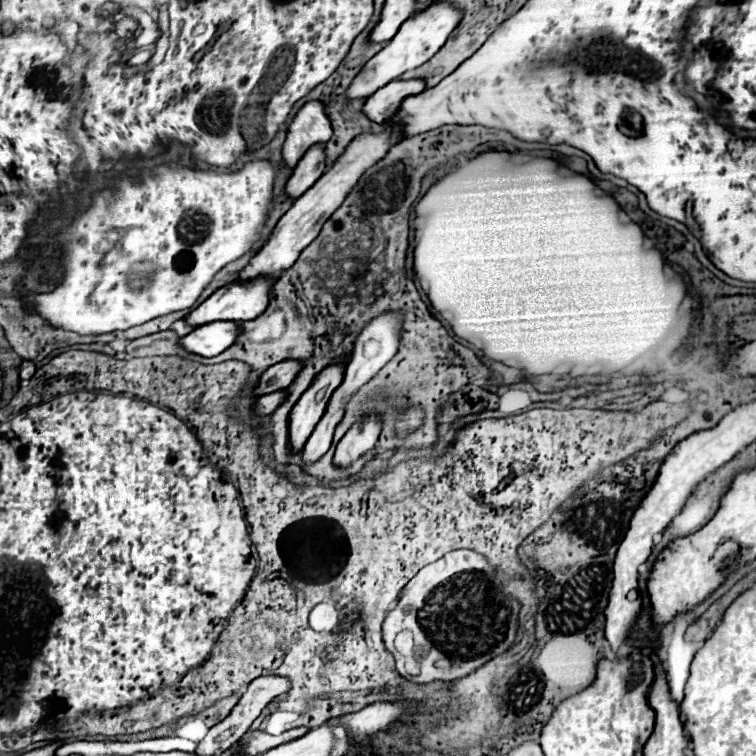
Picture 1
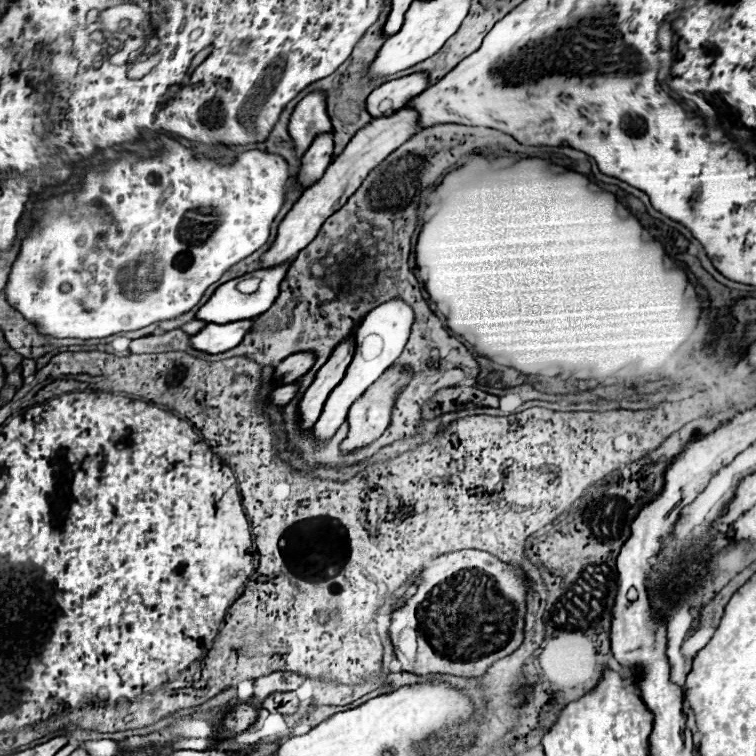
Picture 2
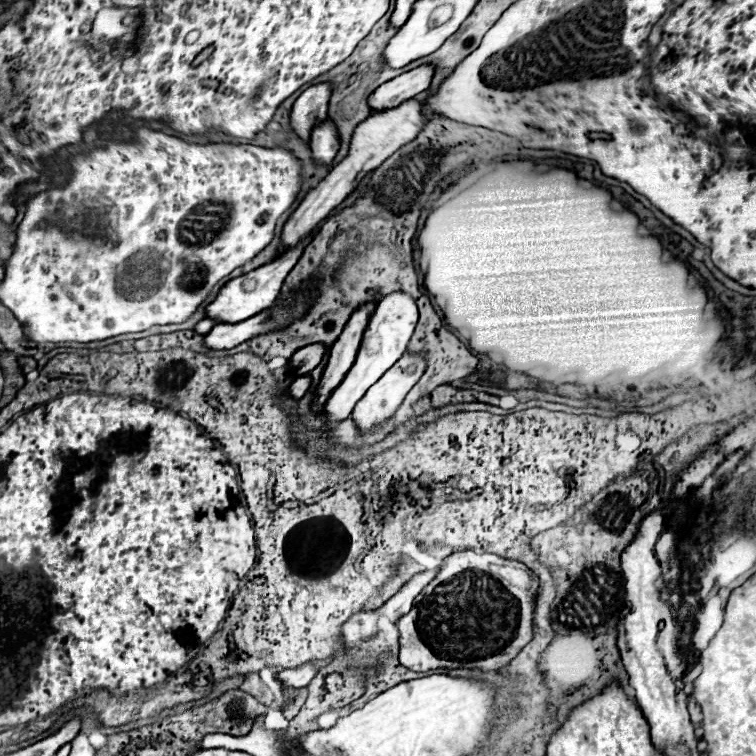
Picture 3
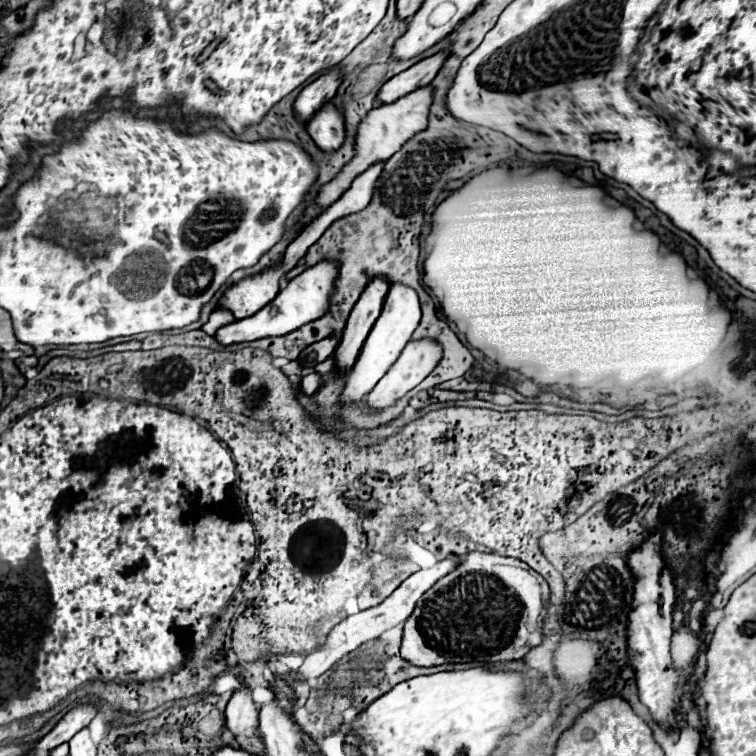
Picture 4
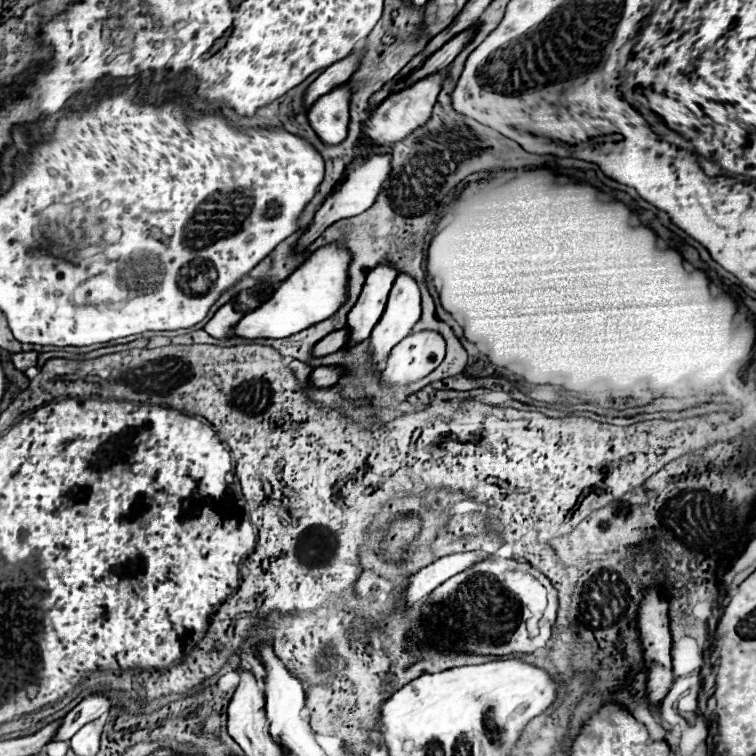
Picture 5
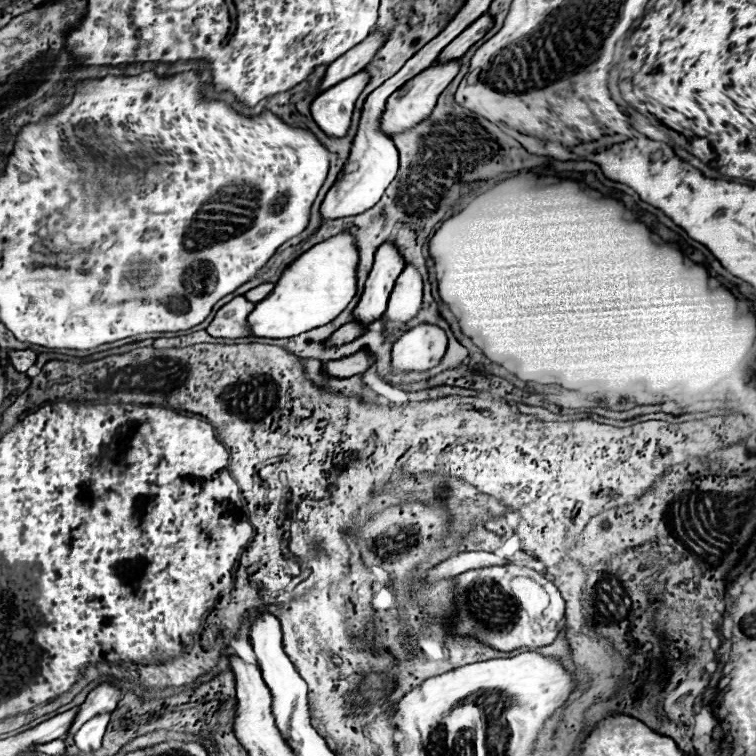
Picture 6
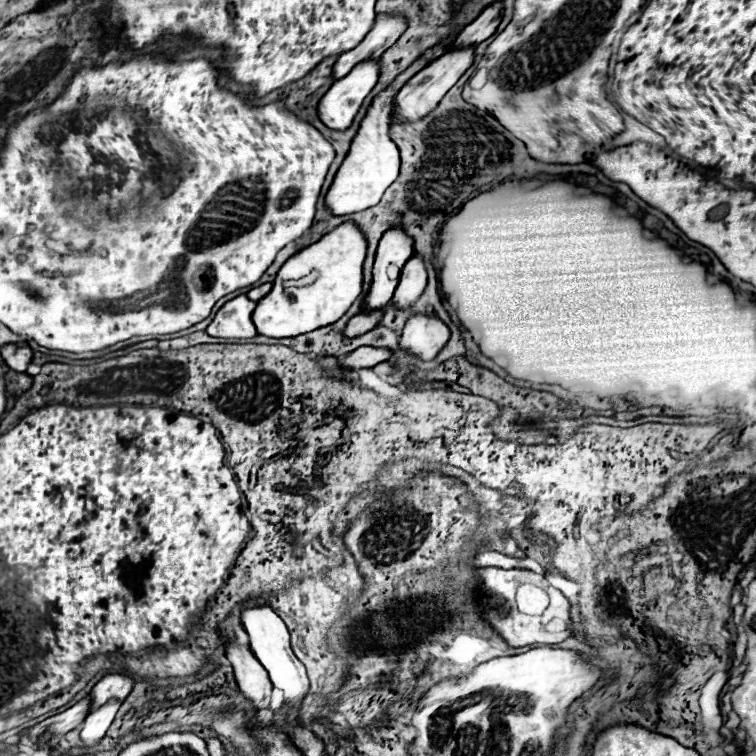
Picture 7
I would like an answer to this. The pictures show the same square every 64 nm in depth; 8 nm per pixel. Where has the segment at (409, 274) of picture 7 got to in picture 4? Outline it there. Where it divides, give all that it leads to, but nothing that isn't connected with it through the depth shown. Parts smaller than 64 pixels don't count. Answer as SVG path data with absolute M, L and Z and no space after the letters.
M400 282L392 284L392 288L388 290L388 296L384 300L384 308L380 312L380 318L372 326L372 330L370 330L370 334L360 350L360 356L350 372L350 378L346 382L346 388L342 394L342 400L346 406L360 400L384 376L384 372L390 368L390 364L398 358L400 350L406 346L408 338L412 338L412 332L416 330L418 322L420 322L420 300L418 300L416 290L412 290L410 286L404 286Z

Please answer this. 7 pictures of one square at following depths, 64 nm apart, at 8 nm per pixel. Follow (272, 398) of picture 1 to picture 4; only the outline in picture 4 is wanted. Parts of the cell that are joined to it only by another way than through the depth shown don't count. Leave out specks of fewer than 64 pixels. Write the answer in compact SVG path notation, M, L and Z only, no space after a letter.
M310 372L310 374L306 374L306 376L302 378L302 382L300 382L300 392L310 396L310 394L314 394L320 386L322 386L322 376L316 374L316 372Z

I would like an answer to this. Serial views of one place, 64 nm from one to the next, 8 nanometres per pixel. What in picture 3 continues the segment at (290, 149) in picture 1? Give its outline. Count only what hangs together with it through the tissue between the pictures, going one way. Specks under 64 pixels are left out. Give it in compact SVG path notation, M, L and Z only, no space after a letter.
M322 82L322 84L314 84L314 86L306 88L296 98L296 102L292 106L290 122L292 122L292 128L296 130L296 134L302 140L308 140L310 138L310 130L316 124L320 124L322 120L326 120L330 94L332 94L332 84L330 82Z

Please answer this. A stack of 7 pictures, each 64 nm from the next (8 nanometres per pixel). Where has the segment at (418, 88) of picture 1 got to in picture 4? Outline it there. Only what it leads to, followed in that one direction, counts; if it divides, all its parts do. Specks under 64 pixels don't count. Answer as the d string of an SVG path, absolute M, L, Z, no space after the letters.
M438 52L418 64L414 64L412 68L396 74L394 78L390 78L378 92L378 100L376 104L388 104L394 102L396 98L400 98L402 94L408 94L420 86L426 86L434 80L434 76L438 74L438 70L442 68L442 64L446 62L450 52Z

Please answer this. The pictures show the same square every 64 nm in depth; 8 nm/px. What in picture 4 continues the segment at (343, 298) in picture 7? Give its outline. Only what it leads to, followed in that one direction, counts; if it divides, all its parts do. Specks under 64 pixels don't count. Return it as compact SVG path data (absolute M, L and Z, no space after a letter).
M320 260L320 264L310 266L296 278L292 278L286 288L278 292L278 296L268 302L262 310L256 314L242 318L238 322L232 322L218 330L214 336L220 344L234 344L234 342L248 342L248 340L258 340L258 338L268 338L268 336L282 336L290 334L292 330L298 330L300 326L320 320L324 314L328 314L330 308L330 296L334 294L334 284L340 274L340 264L336 260Z

